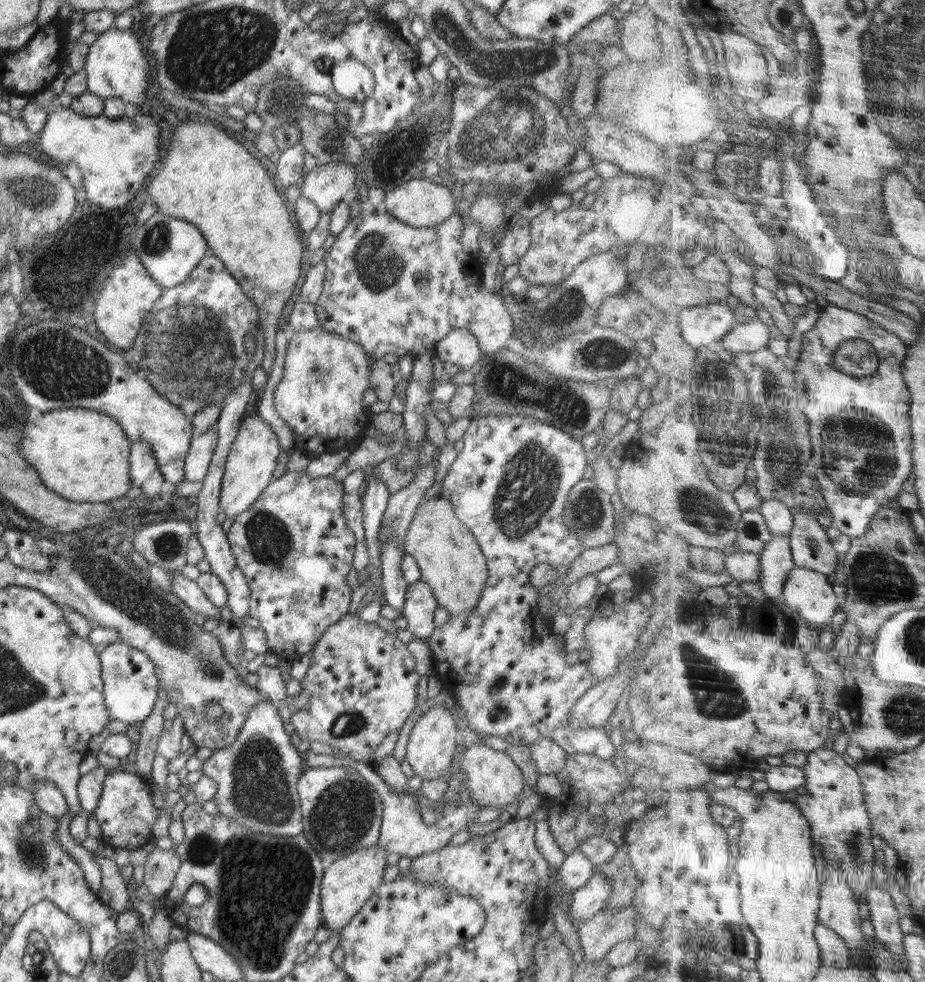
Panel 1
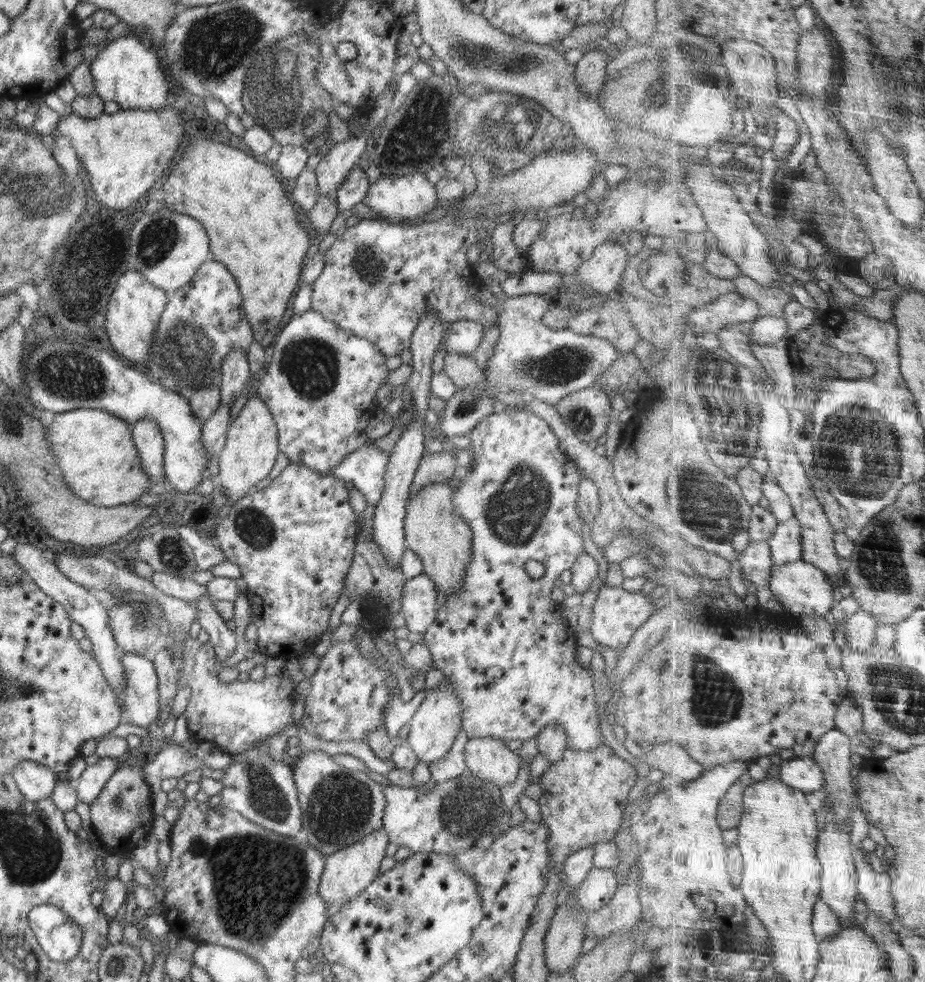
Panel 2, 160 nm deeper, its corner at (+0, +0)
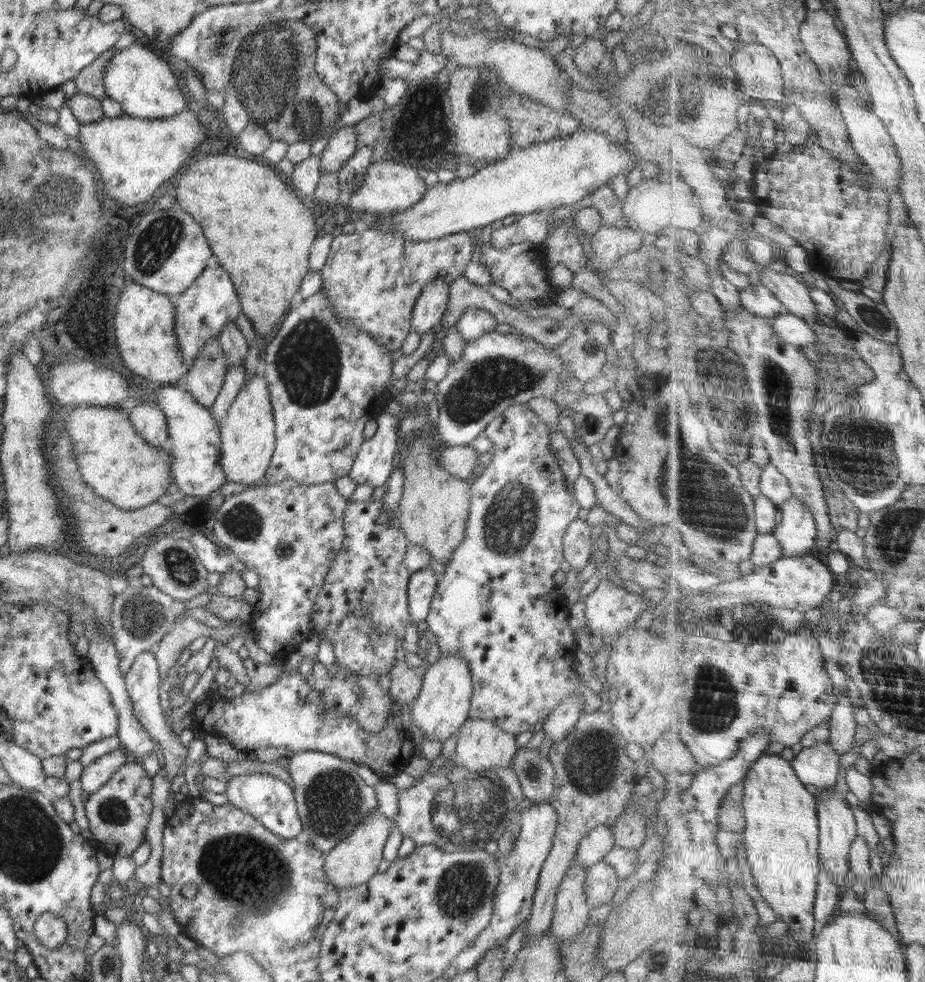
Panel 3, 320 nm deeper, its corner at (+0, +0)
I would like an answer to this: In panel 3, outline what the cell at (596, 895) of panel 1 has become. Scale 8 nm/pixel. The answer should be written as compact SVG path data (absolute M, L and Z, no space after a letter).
M601 861L587 869L585 884L587 905L592 910L611 903L620 886L620 880L614 872L614 868Z

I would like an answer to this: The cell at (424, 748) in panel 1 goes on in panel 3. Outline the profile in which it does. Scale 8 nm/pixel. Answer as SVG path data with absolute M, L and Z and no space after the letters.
M456 653L440 657L427 667L420 692L411 703L412 724L422 733L423 740L428 738L443 744L450 737L457 736L462 724L469 719L472 695L472 675L466 660Z

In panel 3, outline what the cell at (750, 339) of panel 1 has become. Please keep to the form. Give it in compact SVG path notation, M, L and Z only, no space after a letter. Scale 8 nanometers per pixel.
M785 312L773 320L776 332L789 343L810 346L817 341L813 325L796 314Z

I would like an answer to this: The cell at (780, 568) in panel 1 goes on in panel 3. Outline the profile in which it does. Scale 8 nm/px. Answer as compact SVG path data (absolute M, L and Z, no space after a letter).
M794 495L780 509L783 521L776 528L774 536L784 547L784 554L800 556L813 553L817 546L819 526L811 506Z

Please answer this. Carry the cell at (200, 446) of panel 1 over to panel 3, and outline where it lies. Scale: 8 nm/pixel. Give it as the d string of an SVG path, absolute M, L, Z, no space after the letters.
M244 364L234 365L231 369L227 369L220 393L214 405L210 408L218 426L223 423L228 409L232 406L232 402L236 400L238 392L242 390L245 380L246 369L244 368Z

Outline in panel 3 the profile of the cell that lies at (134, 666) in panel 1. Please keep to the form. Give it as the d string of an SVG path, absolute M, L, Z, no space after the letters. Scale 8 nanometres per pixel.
M152 651L141 652L131 664L125 674L125 687L130 697L136 719L149 734L152 741L162 745L161 757L162 771L168 770L170 776L181 773L186 763L186 753L188 750L179 740L176 731L168 722L166 710L163 705L163 689L161 688L161 676L159 675L159 664Z

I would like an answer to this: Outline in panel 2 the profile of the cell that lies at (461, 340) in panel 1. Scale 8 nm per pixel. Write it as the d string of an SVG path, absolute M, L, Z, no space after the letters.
M460 320L449 324L443 337L446 353L470 356L480 346L480 342L485 342L485 330L472 320Z

